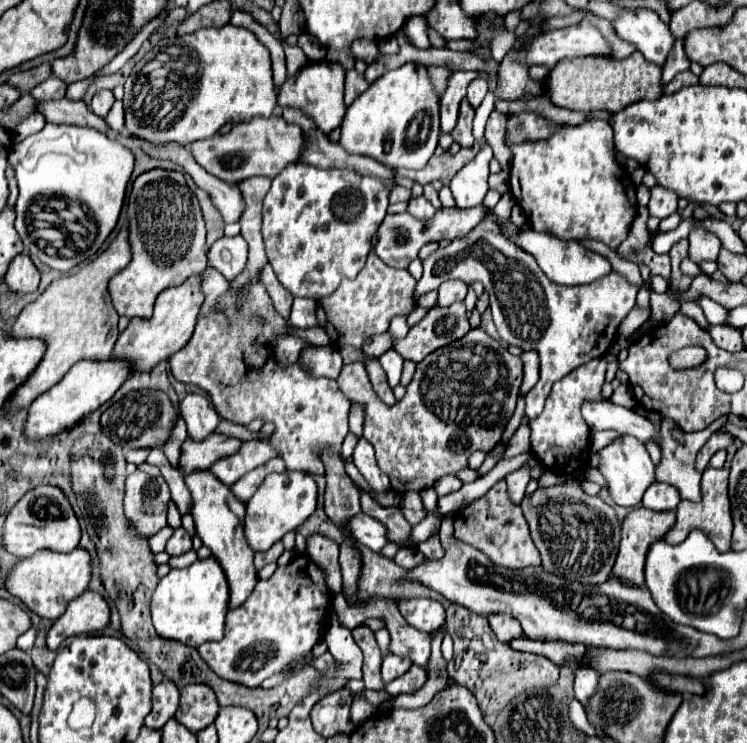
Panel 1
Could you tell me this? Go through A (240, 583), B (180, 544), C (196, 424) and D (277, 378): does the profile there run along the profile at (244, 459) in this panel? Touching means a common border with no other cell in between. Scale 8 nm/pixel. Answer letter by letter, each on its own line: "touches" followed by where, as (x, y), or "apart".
A: touches (218, 478)
B: apart
C: apart
D: touches (272, 447)

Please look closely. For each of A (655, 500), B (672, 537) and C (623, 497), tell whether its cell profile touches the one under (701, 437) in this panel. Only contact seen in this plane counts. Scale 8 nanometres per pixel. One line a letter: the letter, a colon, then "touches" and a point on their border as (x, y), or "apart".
A: touches (672, 485)
B: touches (699, 490)
C: touches (654, 472)

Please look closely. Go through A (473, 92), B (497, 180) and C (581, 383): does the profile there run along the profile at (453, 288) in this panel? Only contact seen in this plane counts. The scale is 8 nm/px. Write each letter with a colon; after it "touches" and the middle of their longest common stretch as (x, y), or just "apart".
A: apart
B: apart
C: apart

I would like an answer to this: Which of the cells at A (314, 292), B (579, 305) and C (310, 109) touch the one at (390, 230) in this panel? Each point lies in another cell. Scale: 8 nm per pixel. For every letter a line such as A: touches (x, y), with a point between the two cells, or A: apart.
A: touches (380, 223)
B: touches (468, 232)
C: apart

